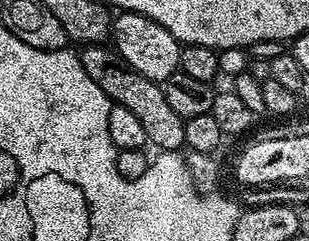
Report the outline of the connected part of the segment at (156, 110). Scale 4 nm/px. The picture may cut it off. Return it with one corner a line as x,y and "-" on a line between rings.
92,44
83,47
80,59
84,70
88,70
88,78
92,78
92,82
96,82
100,90
104,90
107,101
124,106
142,124
144,134
151,145
155,144
162,152
178,152
185,145
186,121
180,118
180,114
176,114
176,110
172,110
168,98
164,98
164,90
159,81
144,78
144,74
132,70
132,66
124,62
122,55
110,46

